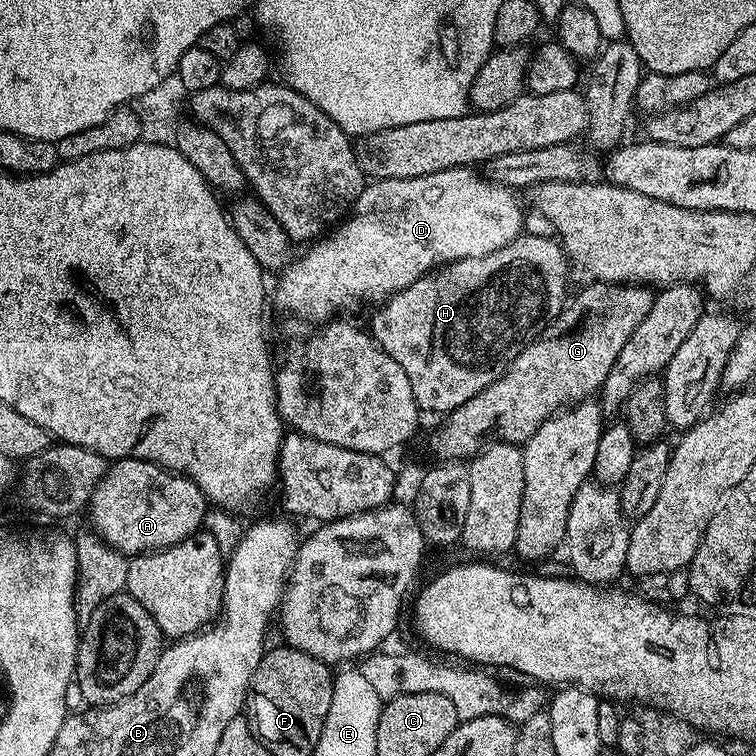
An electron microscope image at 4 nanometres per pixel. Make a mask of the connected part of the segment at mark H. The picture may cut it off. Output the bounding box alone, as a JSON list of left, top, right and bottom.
[370,234,570,414]

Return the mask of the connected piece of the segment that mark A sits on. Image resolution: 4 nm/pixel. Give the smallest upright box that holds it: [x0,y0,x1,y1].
[86,460,209,558]

